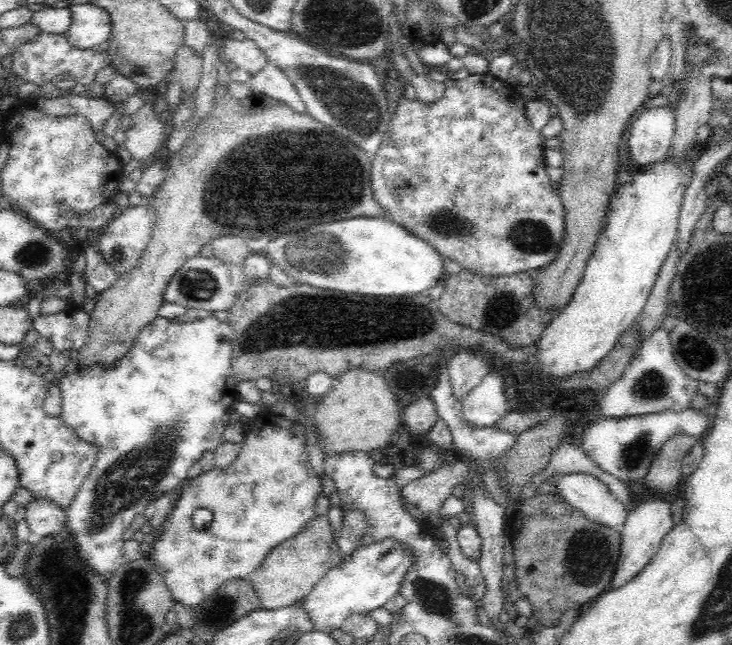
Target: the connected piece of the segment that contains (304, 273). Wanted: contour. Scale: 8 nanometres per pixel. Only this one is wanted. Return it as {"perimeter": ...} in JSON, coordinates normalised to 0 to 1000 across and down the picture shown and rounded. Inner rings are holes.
{"perimeter":[[[492,336],[478,338],[478,341],[464,341],[464,344],[454,344],[454,347],[432,347],[423,353],[415,353],[413,360],[404,363],[388,363],[388,366],[378,366],[373,371],[363,374],[359,392],[373,408],[385,414],[385,419],[393,425],[400,440],[419,440],[429,443],[429,447],[443,447],[443,450],[462,450],[462,453],[473,453],[473,456],[497,456],[497,459],[566,459],[570,456],[583,456],[587,447],[596,440],[605,440],[611,431],[611,422],[607,419],[604,408],[605,395],[593,388],[581,372],[557,363],[549,350],[538,347],[536,341],[522,340],[519,336]]]}

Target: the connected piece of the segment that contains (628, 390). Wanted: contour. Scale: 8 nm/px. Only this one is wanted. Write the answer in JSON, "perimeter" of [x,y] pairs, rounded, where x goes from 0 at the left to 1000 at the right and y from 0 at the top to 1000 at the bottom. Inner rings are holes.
{"perimeter":[[[907,507],[893,509],[888,522],[869,543],[850,584],[825,602],[818,636],[831,650],[896,642],[896,639],[934,639],[954,609],[955,592],[941,586],[919,552],[914,515]]]}

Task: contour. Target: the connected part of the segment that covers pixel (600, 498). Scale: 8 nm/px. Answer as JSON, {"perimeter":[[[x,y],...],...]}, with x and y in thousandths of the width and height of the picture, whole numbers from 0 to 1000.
{"perimeter":[[[750,727],[757,735],[750,744],[760,749],[760,761],[757,766],[765,767],[776,781],[786,784],[803,806],[831,816],[831,819],[842,819],[842,822],[847,822],[852,816],[857,805],[858,786],[844,777],[842,769],[817,741],[806,735],[758,735],[757,727]]]}

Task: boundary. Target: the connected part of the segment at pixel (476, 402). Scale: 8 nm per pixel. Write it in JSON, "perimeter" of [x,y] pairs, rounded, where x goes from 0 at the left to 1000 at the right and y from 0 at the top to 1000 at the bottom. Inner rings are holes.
{"perimeter":[[[675,574],[668,575],[656,597],[633,620],[633,651],[652,665],[680,659],[687,645],[695,640],[689,608],[689,586]]]}

